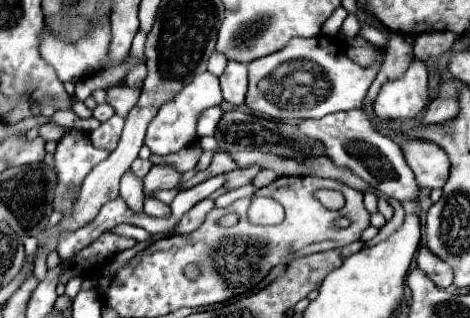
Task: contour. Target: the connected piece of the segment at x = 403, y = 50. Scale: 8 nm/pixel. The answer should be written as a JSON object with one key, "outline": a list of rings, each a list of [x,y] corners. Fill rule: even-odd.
{"outline":[[[392,33],[388,40],[386,58],[366,94],[362,110],[366,112],[368,106],[376,99],[376,94],[381,86],[388,80],[399,78],[408,68],[410,62],[414,59],[413,47],[405,42],[402,34]]]}

